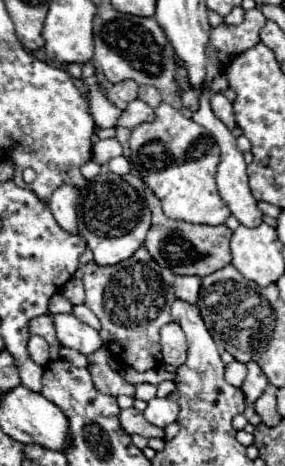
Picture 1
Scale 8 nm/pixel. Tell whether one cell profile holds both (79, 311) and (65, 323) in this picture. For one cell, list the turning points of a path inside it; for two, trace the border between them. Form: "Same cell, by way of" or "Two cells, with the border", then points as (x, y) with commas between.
Two cells, with the border (72, 314), (76, 316), (78, 320), (84, 322), (84, 324), (87, 324), (88, 326), (91, 326), (92, 328), (95, 328), (99, 331)

